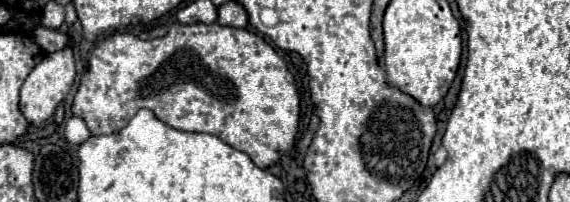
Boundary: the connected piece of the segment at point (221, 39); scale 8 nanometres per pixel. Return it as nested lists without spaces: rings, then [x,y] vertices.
[[[217,22],[213,24],[171,24],[169,32],[163,36],[163,38],[155,38],[155,40],[141,40],[133,34],[113,34],[109,38],[105,38],[103,42],[99,42],[91,56],[89,56],[89,62],[85,66],[85,72],[81,76],[81,82],[79,82],[79,90],[73,98],[73,104],[71,104],[71,114],[77,116],[77,118],[83,118],[89,132],[93,136],[103,136],[103,134],[113,134],[113,132],[119,132],[121,128],[127,126],[127,122],[135,116],[137,110],[141,108],[147,108],[155,114],[155,118],[159,118],[161,122],[165,122],[167,126],[175,128],[175,130],[183,130],[183,132],[207,132],[207,134],[215,134],[219,136],[223,142],[227,142],[229,146],[237,148],[237,150],[243,150],[251,156],[251,160],[259,166],[259,168],[269,168],[273,166],[283,154],[287,154],[293,144],[295,144],[295,134],[297,134],[297,128],[299,128],[299,114],[301,114],[301,106],[299,106],[299,92],[297,88],[291,84],[289,80],[289,70],[287,70],[287,64],[285,60],[275,52],[273,46],[269,46],[265,42],[265,38],[261,34],[255,34],[251,30],[245,30],[245,28],[233,28],[233,26],[221,26]]]

